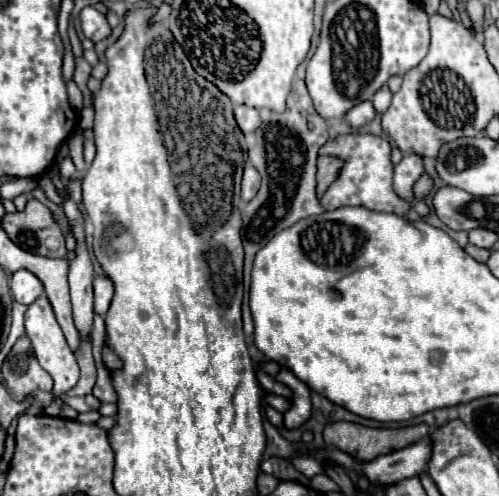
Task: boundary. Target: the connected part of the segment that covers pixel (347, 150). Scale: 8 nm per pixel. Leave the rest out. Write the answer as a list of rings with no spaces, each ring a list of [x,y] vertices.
[[[348,133],[348,135],[338,135],[330,139],[318,155],[330,155],[342,159],[342,167],[338,171],[336,181],[328,187],[324,197],[320,199],[320,205],[326,211],[346,207],[346,205],[360,205],[372,211],[382,211],[382,213],[394,213],[400,217],[406,217],[406,213],[412,209],[412,203],[396,195],[392,187],[392,175],[394,175],[394,165],[390,161],[390,143],[386,137],[372,135],[372,133]]]

